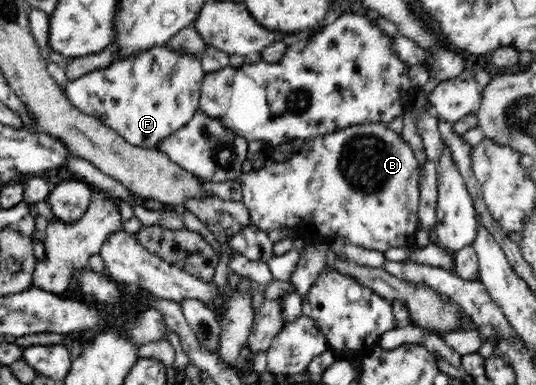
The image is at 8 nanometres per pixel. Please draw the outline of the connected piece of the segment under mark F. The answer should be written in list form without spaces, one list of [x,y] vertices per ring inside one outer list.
[[[164,45],[131,59],[117,61],[80,80],[66,82],[62,87],[70,102],[83,113],[98,118],[129,144],[151,149],[158,148],[165,138],[187,126],[200,111],[205,76],[200,54],[172,50]]]

